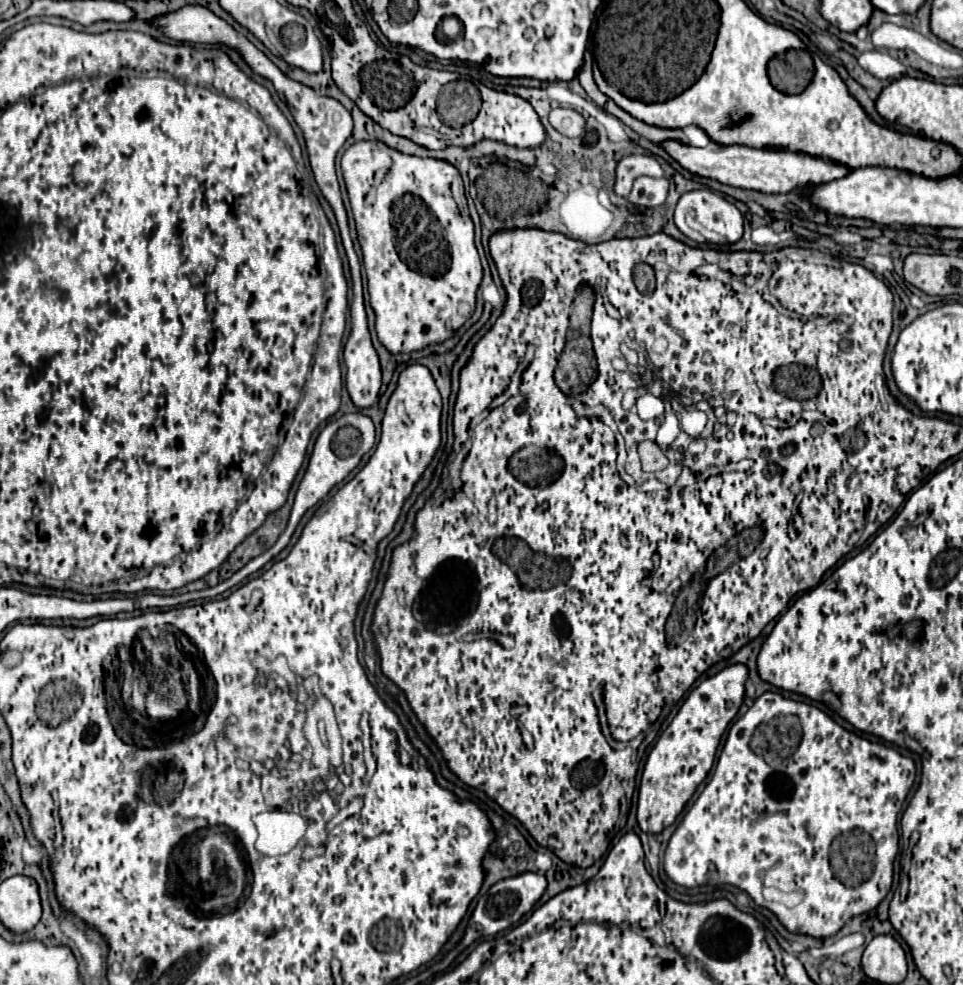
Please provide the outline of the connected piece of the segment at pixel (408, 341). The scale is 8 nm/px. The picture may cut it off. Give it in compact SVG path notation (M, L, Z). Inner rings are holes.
M357 142L351 148L347 148L347 152L343 154L341 170L349 192L351 212L357 224L359 244L363 250L369 304L375 312L375 330L379 342L391 354L419 352L429 344L445 342L475 312L475 294L483 278L481 260L475 248L475 228L469 216L463 180L457 168L443 160L401 154L381 142ZM417 272L421 276L431 276L431 278L441 278L445 272L447 274L445 280L419 280Z

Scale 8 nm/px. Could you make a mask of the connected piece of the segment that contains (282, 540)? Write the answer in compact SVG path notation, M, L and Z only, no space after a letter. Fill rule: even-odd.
M361 412L345 414L345 416L341 416L339 420L329 422L329 424L321 430L321 434L319 434L319 438L317 438L317 442L315 442L315 448L313 448L309 466L307 466L305 476L303 476L303 480L301 480L301 484L299 484L299 488L297 488L297 494L295 494L295 502L293 502L293 508L291 508L289 524L287 524L285 532L279 536L279 540L275 542L275 546L271 546L271 548L269 548L267 552L263 552L261 556L253 558L253 560L251 560L249 564L245 564L239 572L235 572L229 580L225 580L225 582L221 582L221 584L217 584L217 586L213 586L213 588L205 588L205 590L201 590L201 592L177 594L177 596L163 596L163 594L154 593L143 594L137 598L138 608L143 610L145 610L145 608L155 608L155 606L159 606L159 608L169 606L169 608L171 608L171 606L179 606L179 604L185 604L185 602L192 602L199 599L214 599L217 594L223 594L225 590L237 586L237 584L239 584L241 580L245 580L249 574L261 570L269 560L273 560L273 558L289 544L289 540L291 540L291 536L293 536L293 532L295 532L295 528L297 528L301 516L303 516L311 506L315 506L319 500L323 500L335 484L343 482L343 480L349 476L349 472L351 472L353 468L357 468L357 464L361 462L361 458L373 448L373 444L375 444L375 426L373 426L371 418L367 418L365 414L361 414Z

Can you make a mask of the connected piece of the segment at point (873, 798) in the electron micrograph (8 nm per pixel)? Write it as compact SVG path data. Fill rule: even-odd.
M765 692L729 728L711 780L667 844L663 870L675 884L685 888L703 886L709 882L709 876L715 874L719 884L733 884L747 892L757 906L771 910L789 932L813 938L835 936L851 918L875 910L891 890L899 842L897 816L913 782L915 762L911 758L901 756L885 744L869 742L847 732L811 704ZM755 752L779 752L787 758L777 760L775 766L767 764L765 758ZM769 890L781 894L803 890L805 896L801 902L777 902L767 898Z

